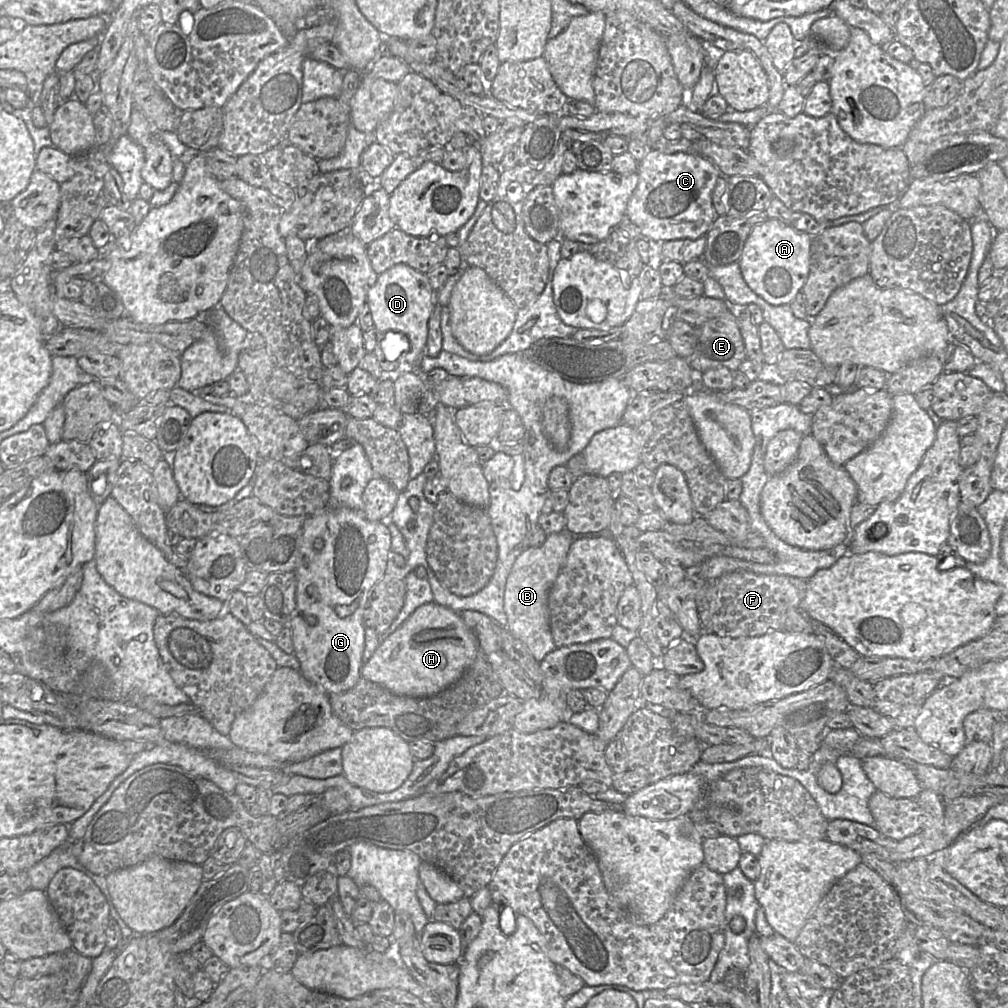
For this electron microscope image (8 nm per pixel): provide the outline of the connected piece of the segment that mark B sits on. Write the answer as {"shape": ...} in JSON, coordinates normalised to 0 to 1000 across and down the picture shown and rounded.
{"shape":[[[563,525],[544,531],[538,542],[527,542],[512,555],[503,573],[500,589],[503,625],[522,640],[534,657],[552,643],[546,622],[544,592],[569,536],[570,532]]]}

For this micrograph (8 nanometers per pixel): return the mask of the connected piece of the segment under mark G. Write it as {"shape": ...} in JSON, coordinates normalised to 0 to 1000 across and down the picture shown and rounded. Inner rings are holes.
{"shape":[[[344,503],[325,504],[307,512],[302,519],[295,573],[295,601],[287,621],[290,625],[292,649],[299,660],[299,669],[313,679],[325,690],[350,683],[358,673],[362,643],[360,609],[365,602],[365,590],[384,564],[388,548],[388,530],[380,517],[365,516],[358,507]],[[344,601],[345,610],[337,612],[333,603]]]}

